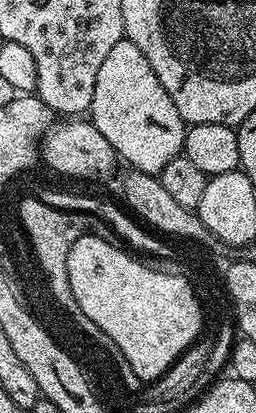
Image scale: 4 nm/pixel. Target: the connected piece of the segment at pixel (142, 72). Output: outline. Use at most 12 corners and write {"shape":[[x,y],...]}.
{"shape":[[138,44],[110,48],[90,121],[133,170],[181,157],[186,124]]}

